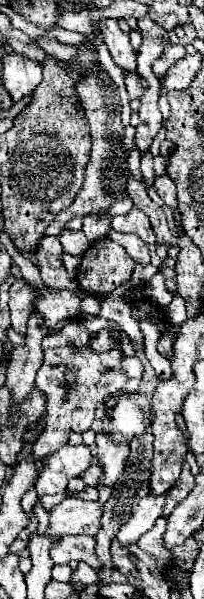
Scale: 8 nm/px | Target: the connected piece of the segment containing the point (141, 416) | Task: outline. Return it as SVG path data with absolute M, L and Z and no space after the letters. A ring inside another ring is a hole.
M133 393L133 397L117 397L117 405L111 411L111 425L115 433L109 433L109 437L115 443L139 437L149 427L149 415L149 401L143 395Z

